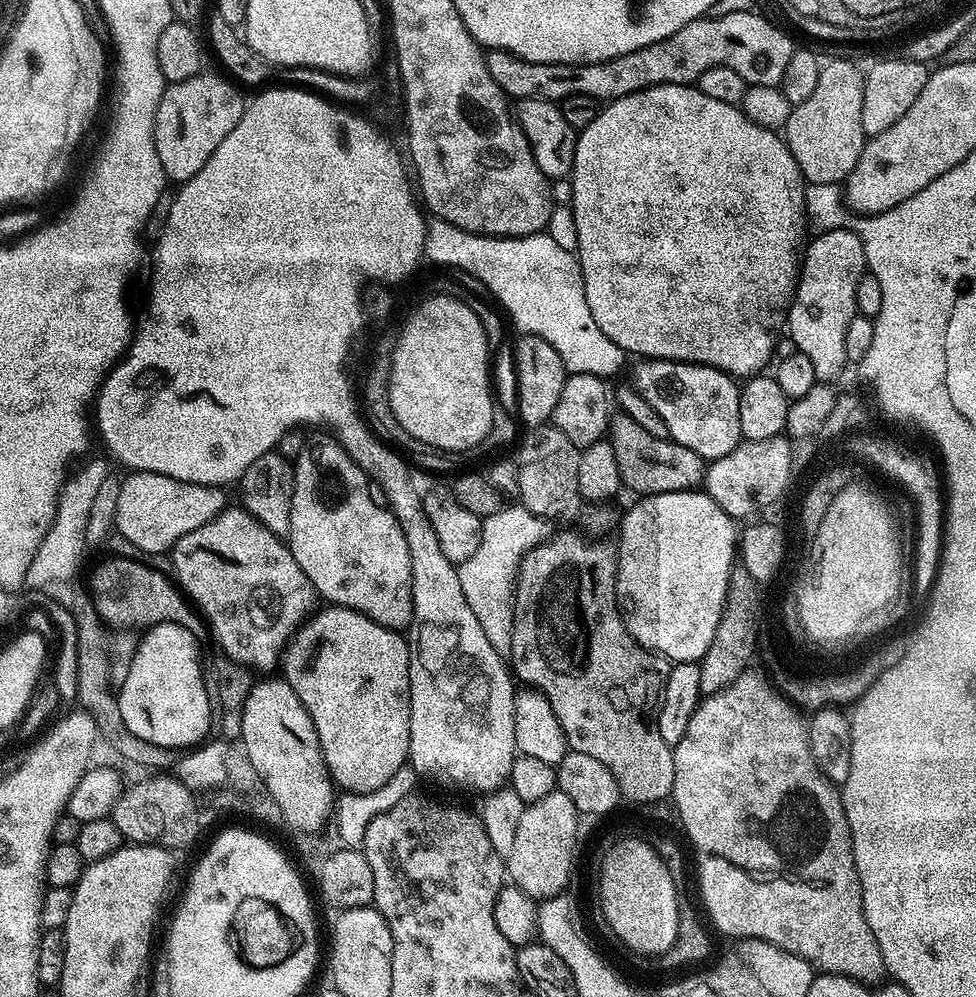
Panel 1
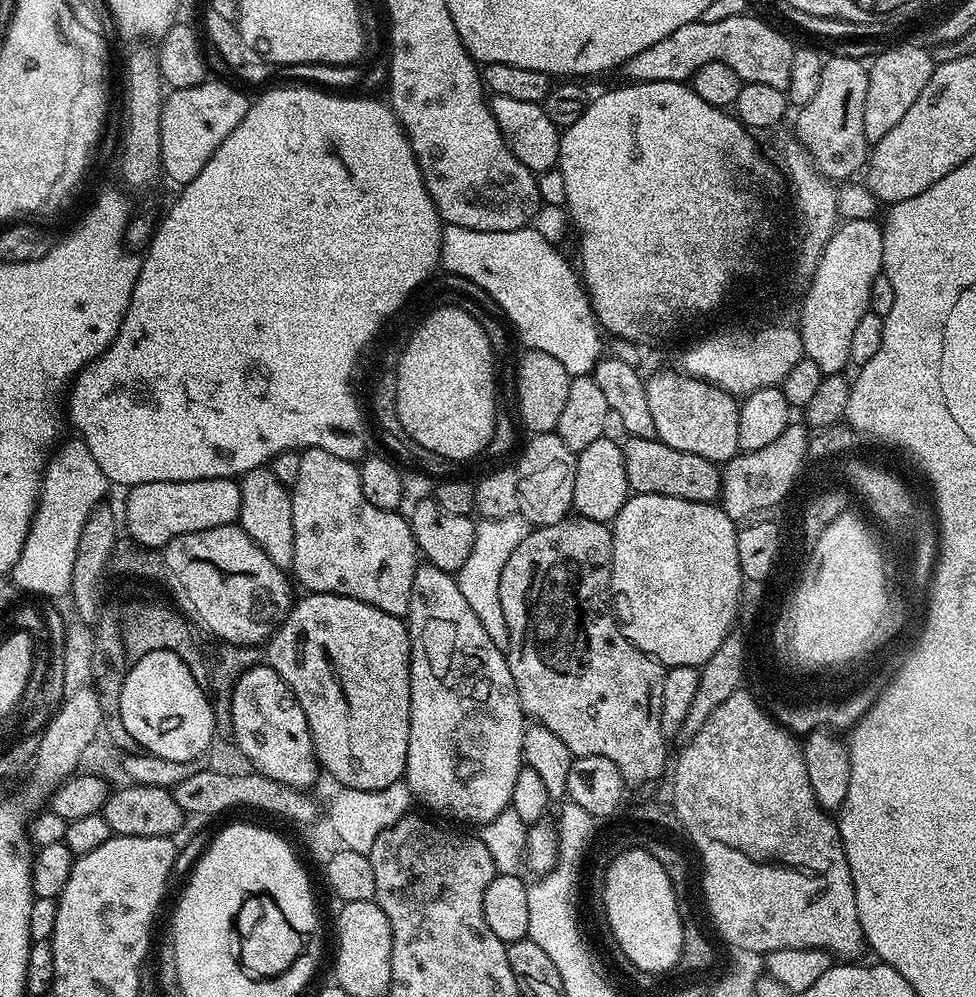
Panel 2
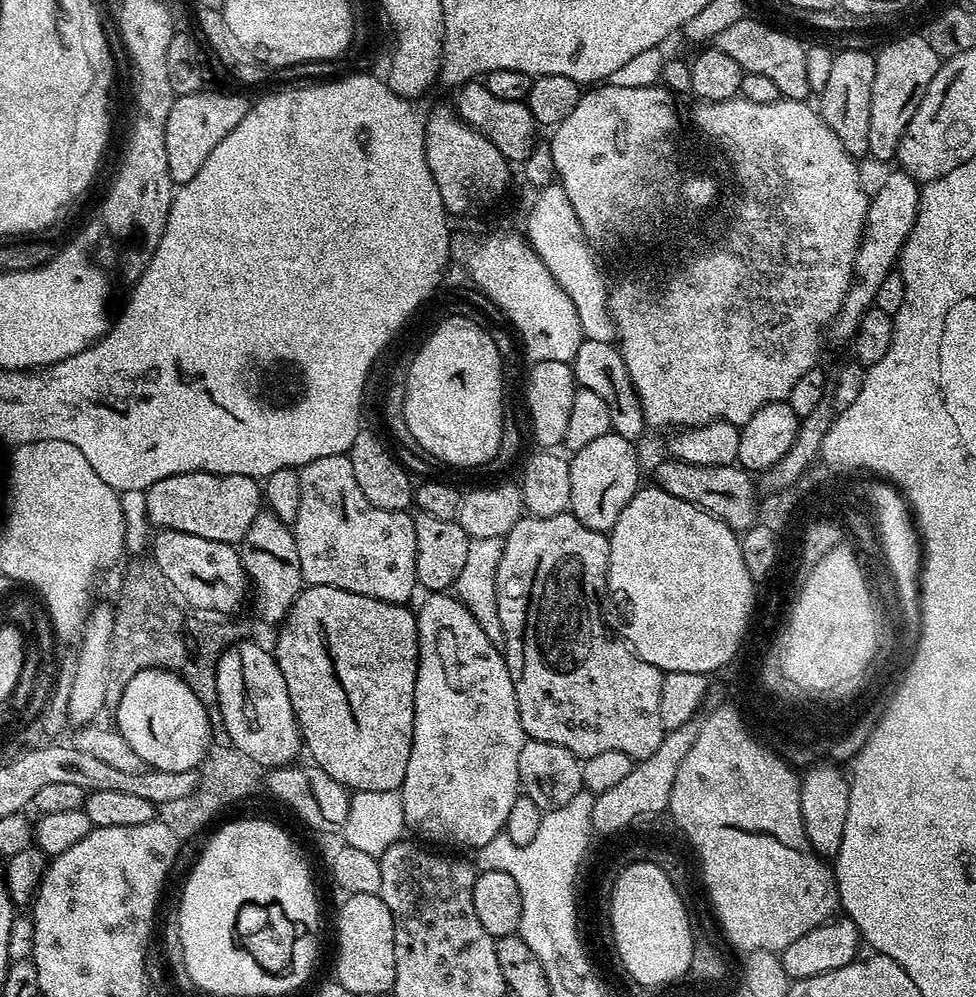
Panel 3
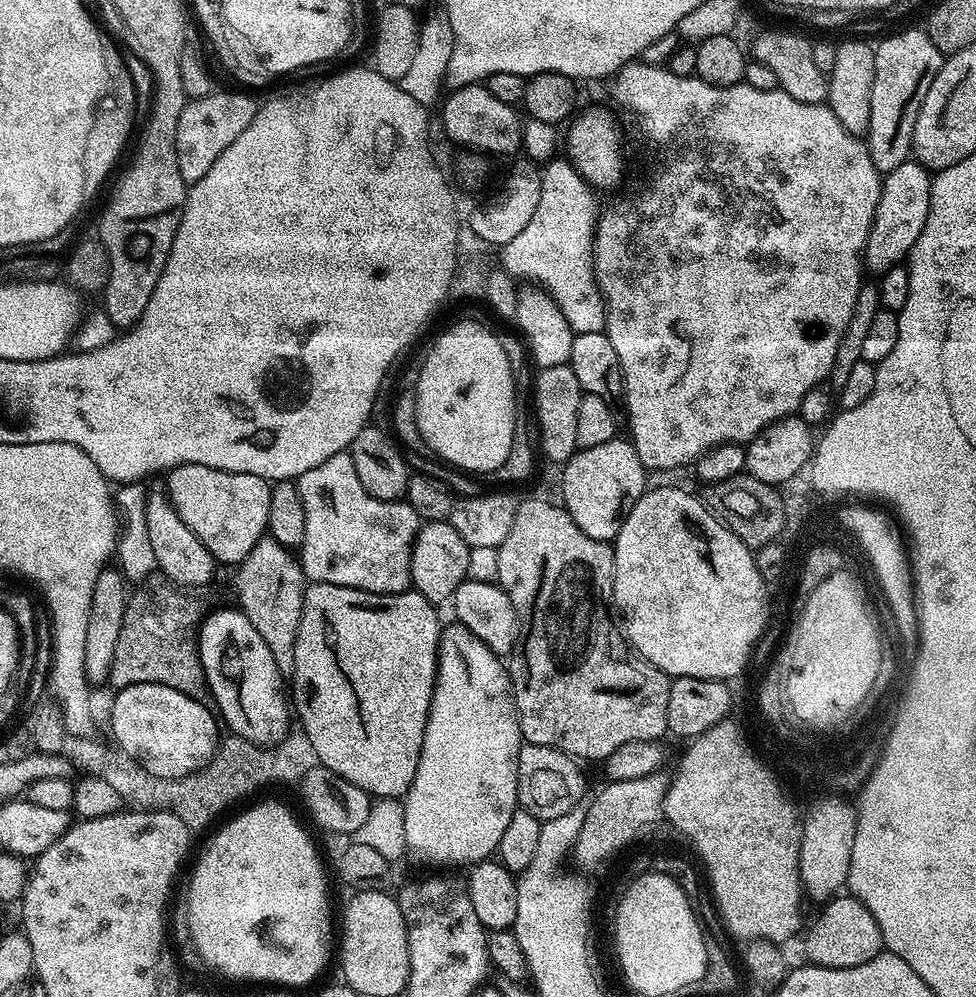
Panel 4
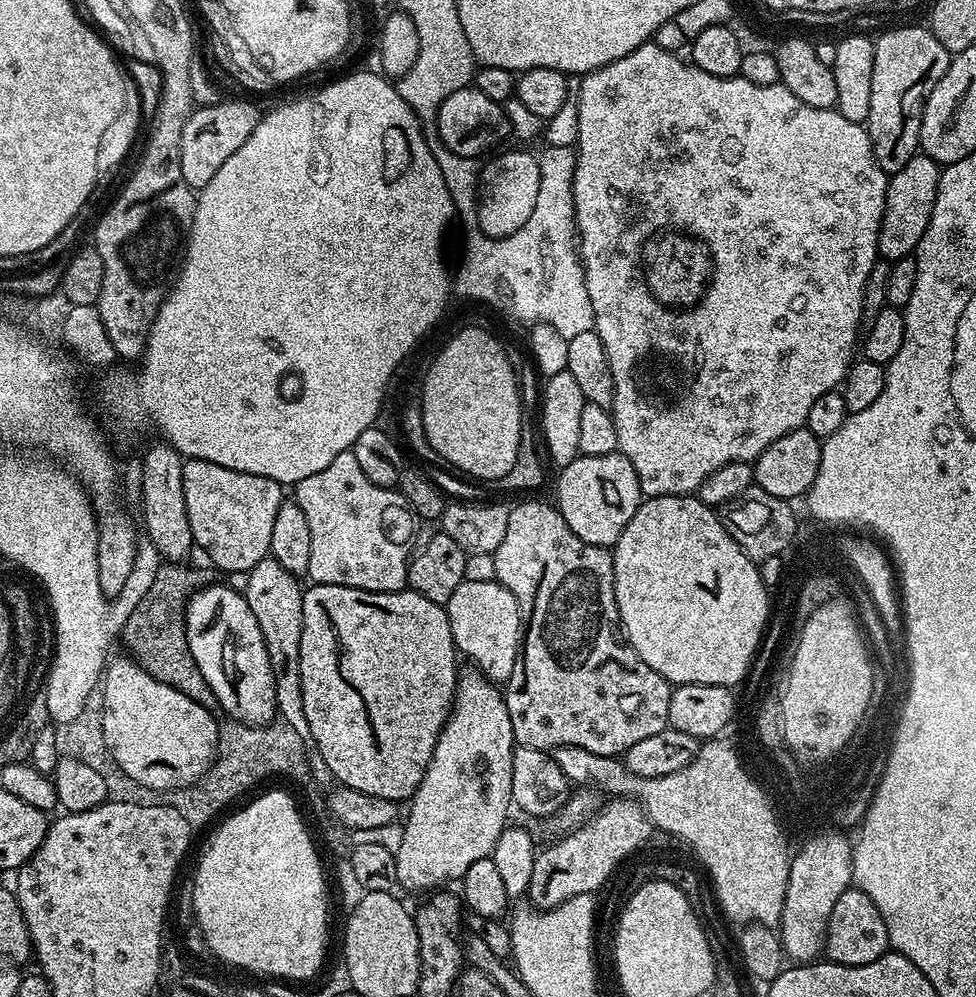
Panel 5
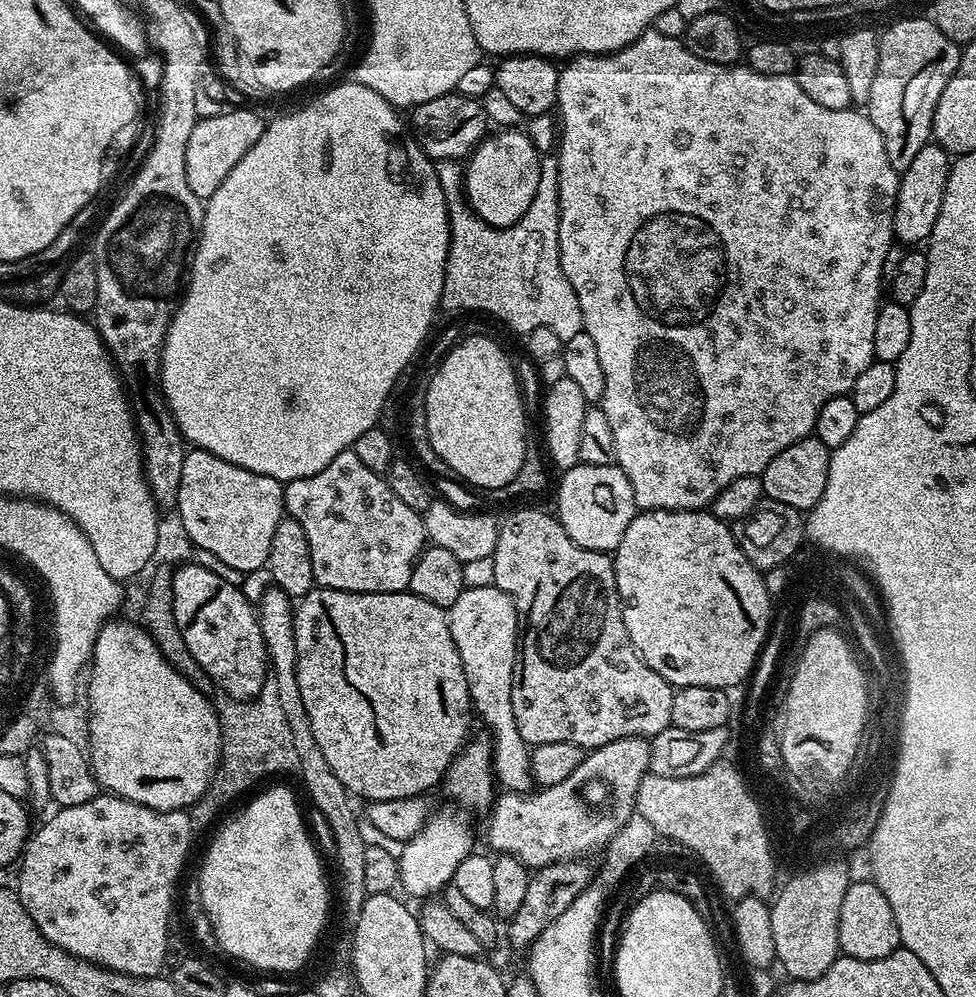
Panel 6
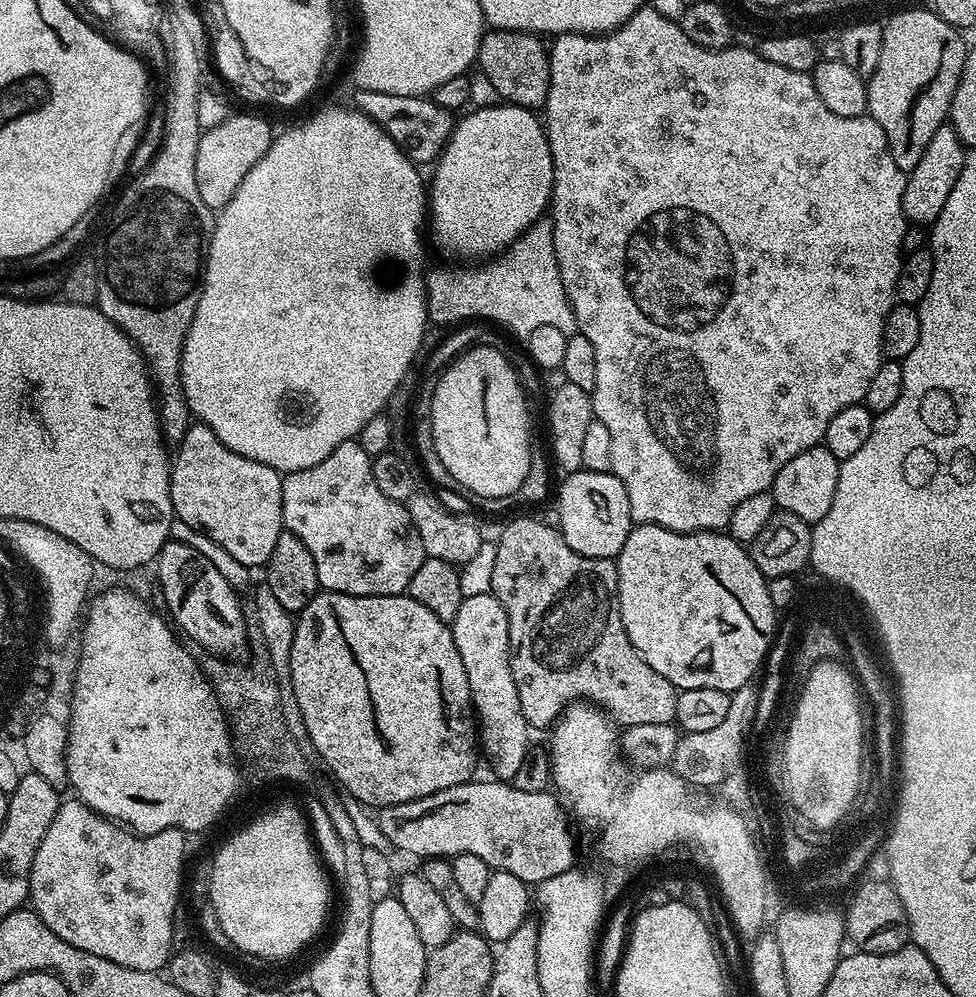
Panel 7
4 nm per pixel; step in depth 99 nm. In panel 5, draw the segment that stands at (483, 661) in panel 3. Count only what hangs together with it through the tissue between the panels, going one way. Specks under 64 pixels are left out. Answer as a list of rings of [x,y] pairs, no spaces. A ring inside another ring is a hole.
[[[471,670],[472,672],[461,671],[456,681],[456,693],[452,699],[452,708],[448,713],[448,720],[444,723],[444,729],[440,732],[438,742],[434,746],[434,754],[430,758],[430,766],[418,786],[418,790],[412,795],[408,808],[408,821],[403,821],[402,846],[398,846],[396,851],[396,882],[402,889],[409,888],[412,892],[420,892],[423,888],[436,890],[439,884],[444,884],[447,880],[459,881],[470,870],[470,866],[479,860],[487,860],[492,855],[492,847],[498,842],[500,833],[504,831],[508,820],[508,808],[513,807],[512,802],[512,753],[514,751],[514,741],[512,739],[512,723],[510,714],[506,710],[506,702],[501,689],[493,681],[489,680],[483,672]]]

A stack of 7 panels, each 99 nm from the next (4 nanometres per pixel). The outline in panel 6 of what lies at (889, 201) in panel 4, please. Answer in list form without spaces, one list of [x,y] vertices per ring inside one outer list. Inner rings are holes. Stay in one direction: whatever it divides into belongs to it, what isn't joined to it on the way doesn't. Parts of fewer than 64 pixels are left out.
[[[930,142],[918,150],[914,162],[900,173],[900,185],[896,195],[896,209],[892,219],[892,234],[904,246],[920,246],[927,241],[934,222],[938,222],[938,210],[942,210],[942,194],[946,194],[946,178],[950,167],[950,154],[944,147]]]

